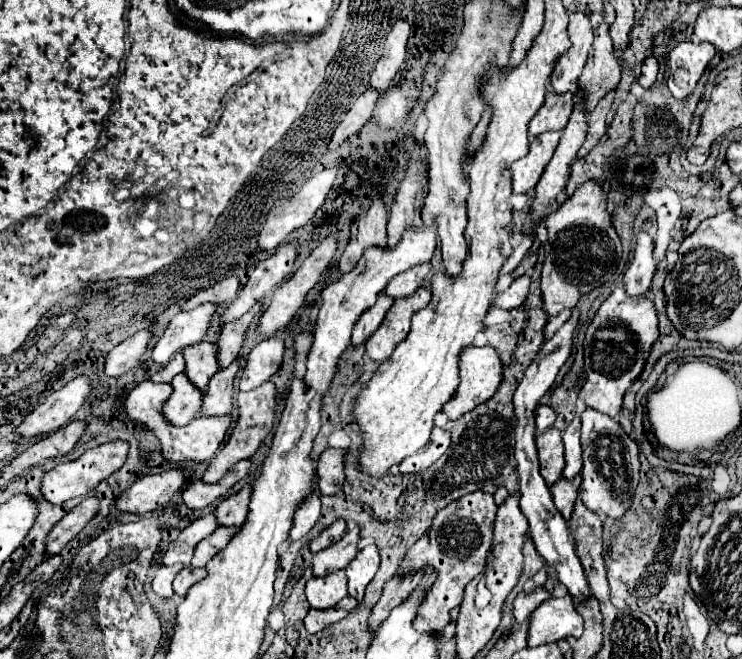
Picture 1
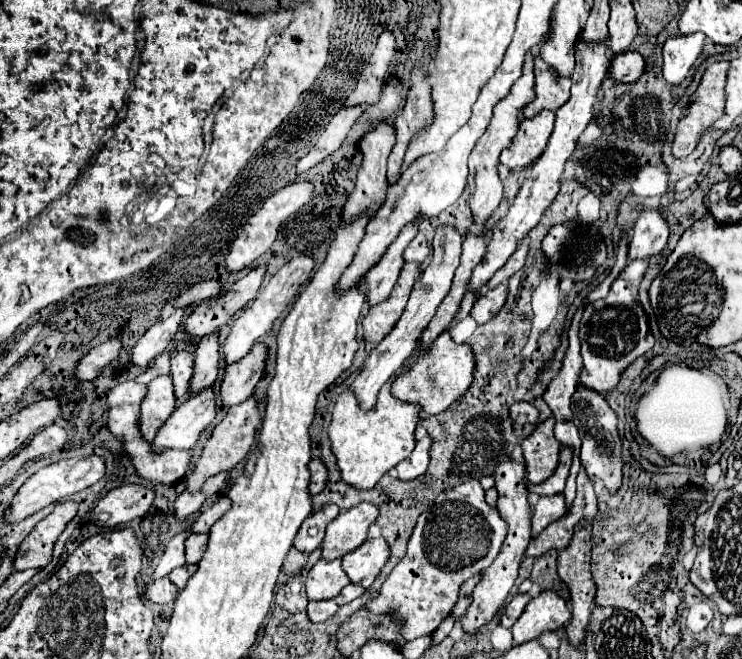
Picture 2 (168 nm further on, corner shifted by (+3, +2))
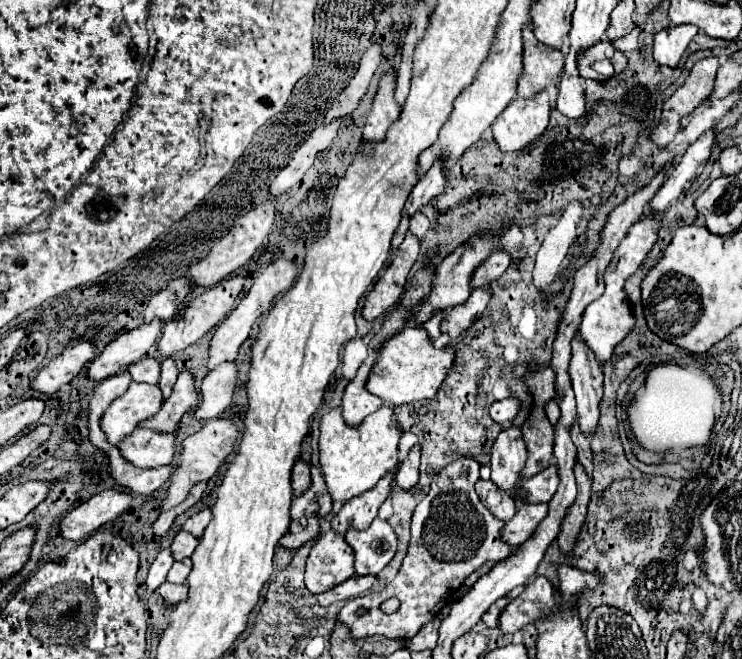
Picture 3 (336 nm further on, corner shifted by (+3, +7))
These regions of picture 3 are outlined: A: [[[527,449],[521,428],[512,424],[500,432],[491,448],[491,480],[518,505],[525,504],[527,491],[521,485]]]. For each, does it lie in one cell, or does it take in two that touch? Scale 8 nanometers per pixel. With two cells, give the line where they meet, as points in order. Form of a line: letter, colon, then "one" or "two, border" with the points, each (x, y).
A: one

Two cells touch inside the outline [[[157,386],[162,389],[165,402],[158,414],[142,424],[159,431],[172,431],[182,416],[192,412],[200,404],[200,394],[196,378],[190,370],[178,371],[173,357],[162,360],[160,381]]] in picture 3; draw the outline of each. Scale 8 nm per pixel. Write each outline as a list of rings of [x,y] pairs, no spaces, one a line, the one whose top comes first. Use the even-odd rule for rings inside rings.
[[[166,357],[162,360],[160,381],[157,386],[162,389],[164,399],[169,398],[172,394],[174,384],[176,384],[179,371],[173,357]]]
[[[181,370],[172,389],[172,394],[165,399],[162,409],[142,424],[159,431],[172,431],[182,416],[192,412],[200,404],[200,394],[196,378],[190,370]]]

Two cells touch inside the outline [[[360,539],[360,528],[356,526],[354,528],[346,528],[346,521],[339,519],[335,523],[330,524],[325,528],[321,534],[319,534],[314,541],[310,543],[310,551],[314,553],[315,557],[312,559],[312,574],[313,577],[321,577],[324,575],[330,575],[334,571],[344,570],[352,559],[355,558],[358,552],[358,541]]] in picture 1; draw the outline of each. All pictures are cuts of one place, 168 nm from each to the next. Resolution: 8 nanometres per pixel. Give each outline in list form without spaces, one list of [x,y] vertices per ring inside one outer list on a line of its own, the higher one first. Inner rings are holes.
[[[339,519],[335,523],[330,524],[329,527],[325,528],[321,534],[314,538],[314,541],[310,543],[310,551],[317,554],[319,551],[331,547],[337,540],[341,540],[344,533],[346,533],[346,521]]]
[[[346,528],[341,540],[337,540],[331,547],[315,554],[312,559],[313,577],[330,575],[334,571],[344,570],[358,552],[360,528]]]

